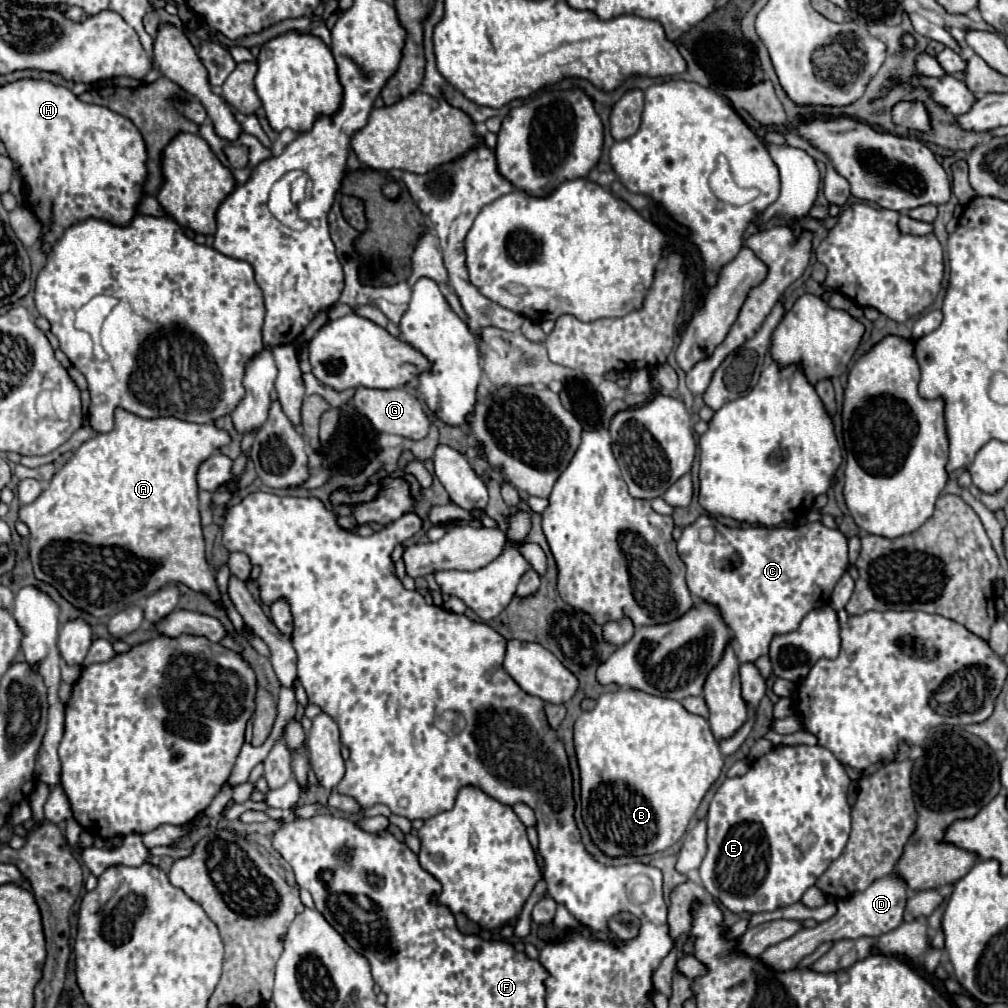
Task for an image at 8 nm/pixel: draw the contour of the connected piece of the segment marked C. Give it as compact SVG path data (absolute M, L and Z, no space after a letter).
M700 516L694 524L690 526L684 526L682 530L682 536L678 540L678 556L682 558L682 562L686 564L686 584L688 584L688 590L692 594L694 600L706 600L706 602L714 602L720 610L722 610L722 616L724 616L724 622L730 626L730 630L734 632L734 654L738 658L740 664L746 664L746 662L754 662L756 658L768 654L768 646L770 646L770 640L778 634L786 634L786 632L792 632L800 626L802 618L818 608L818 606L826 606L830 602L830 594L836 586L836 582L840 580L840 576L846 572L848 568L848 544L846 544L846 536L838 530L838 528L826 528L822 522L810 522L810 524L804 524L804 526L796 526L796 528L764 528L764 526L750 526L750 528L728 528L724 526L722 522L718 522L716 518L712 516Z

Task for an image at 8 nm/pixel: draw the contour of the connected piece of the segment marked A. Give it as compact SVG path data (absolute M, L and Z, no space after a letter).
M116 408L114 412L114 430L108 434L98 434L86 440L78 452L62 466L62 470L52 478L48 488L30 504L20 508L20 520L26 522L30 528L30 560L34 566L34 576L58 588L58 592L76 608L90 612L92 616L112 616L130 604L140 602L142 598L154 594L156 590L168 584L184 584L196 592L206 594L214 604L222 604L222 594L216 582L216 576L210 572L206 556L204 556L204 538L202 526L198 526L198 486L196 486L196 472L198 466L208 460L218 448L230 444L230 434L224 428L216 428L214 424L196 424L186 422L174 416L160 416L160 418L140 418L124 408Z

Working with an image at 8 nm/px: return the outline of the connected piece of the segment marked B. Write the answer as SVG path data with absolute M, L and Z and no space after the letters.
M620 688L618 692L604 692L604 694L600 694L596 698L594 708L592 710L584 710L578 716L578 720L574 722L574 748L576 748L576 756L578 756L580 778L582 778L582 816L584 816L584 824L588 826L590 836L596 842L596 846L604 854L608 854L608 856L654 854L654 852L662 852L662 850L670 848L672 844L676 844L684 836L684 832L688 828L688 822L696 814L704 794L716 782L716 778L720 776L722 766L724 766L724 758L722 758L720 746L718 746L718 742L716 742L716 738L714 738L706 718L688 712L678 700L662 698L662 696L652 696L652 694L646 694L642 690L634 690L634 688Z

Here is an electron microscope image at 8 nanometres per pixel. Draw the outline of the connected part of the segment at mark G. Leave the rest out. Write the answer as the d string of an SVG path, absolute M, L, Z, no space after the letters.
M358 388L356 394L354 394L354 404L358 406L358 410L362 410L362 414L366 414L366 418L370 418L372 426L380 432L398 434L398 436L410 438L410 440L422 440L428 434L430 422L424 414L424 408L422 408L420 400L412 398L412 394L408 394L402 388L396 388L396 390Z

